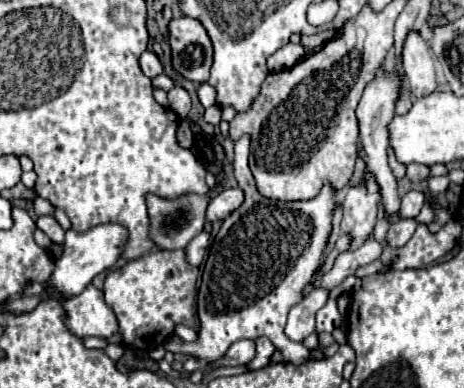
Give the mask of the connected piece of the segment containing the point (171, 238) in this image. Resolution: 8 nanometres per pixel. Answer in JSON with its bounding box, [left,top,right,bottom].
[147,193,209,249]

